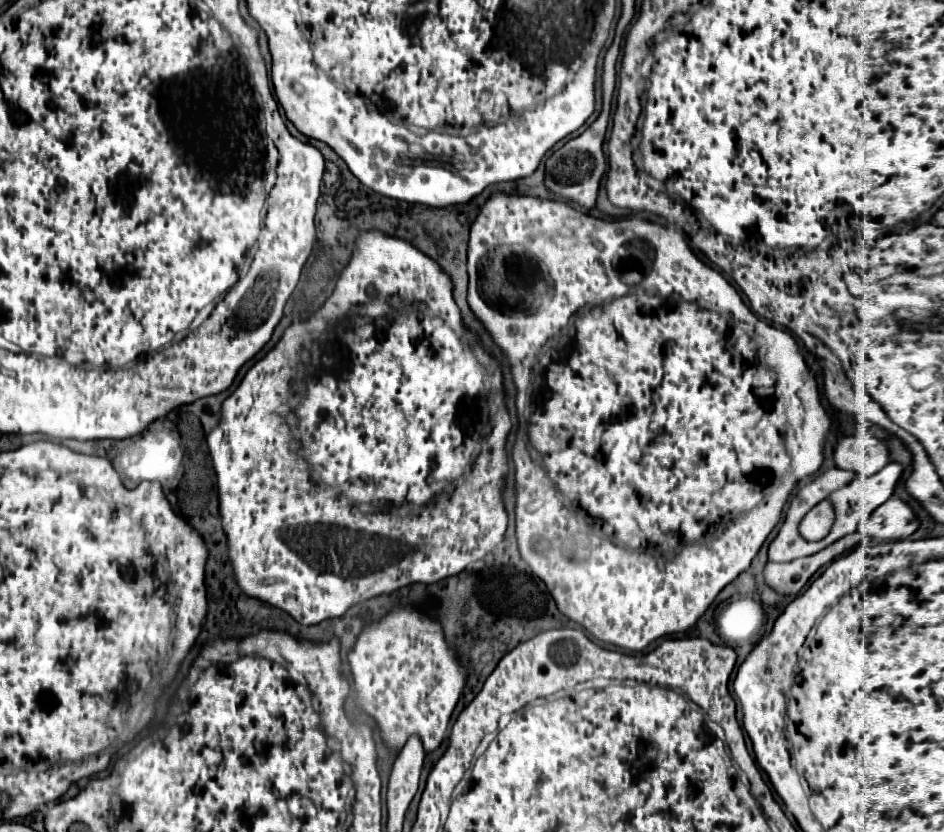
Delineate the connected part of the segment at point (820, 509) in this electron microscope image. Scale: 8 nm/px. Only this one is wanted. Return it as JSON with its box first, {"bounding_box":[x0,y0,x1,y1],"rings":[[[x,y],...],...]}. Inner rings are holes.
{"bounding_box":[800,500,834,540],"rings":[[[830,500],[820,502],[818,506],[814,506],[814,510],[810,510],[810,514],[806,514],[806,518],[800,522],[800,534],[806,540],[822,540],[832,524],[834,524],[834,506]]]}

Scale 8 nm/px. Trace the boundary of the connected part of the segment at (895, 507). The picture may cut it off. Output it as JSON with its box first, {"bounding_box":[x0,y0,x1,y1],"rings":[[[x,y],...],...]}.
{"bounding_box":[858,498,920,540],"rings":[[[898,498],[882,504],[866,522],[858,526],[858,530],[870,540],[900,540],[914,534],[920,526],[914,510]]]}

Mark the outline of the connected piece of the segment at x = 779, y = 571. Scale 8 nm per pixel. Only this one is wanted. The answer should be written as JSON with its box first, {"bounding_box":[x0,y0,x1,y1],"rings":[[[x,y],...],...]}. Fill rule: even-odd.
{"bounding_box":[764,532,862,596],"rings":[[[854,532],[850,536],[840,538],[838,542],[826,546],[824,550],[800,558],[800,560],[792,560],[792,562],[784,562],[784,564],[776,564],[776,562],[768,562],[764,568],[764,578],[766,584],[776,590],[778,594],[784,596],[796,596],[806,582],[814,576],[814,572],[818,568],[822,568],[824,564],[832,562],[836,556],[842,556],[846,550],[856,548],[862,542],[862,534]]]}

